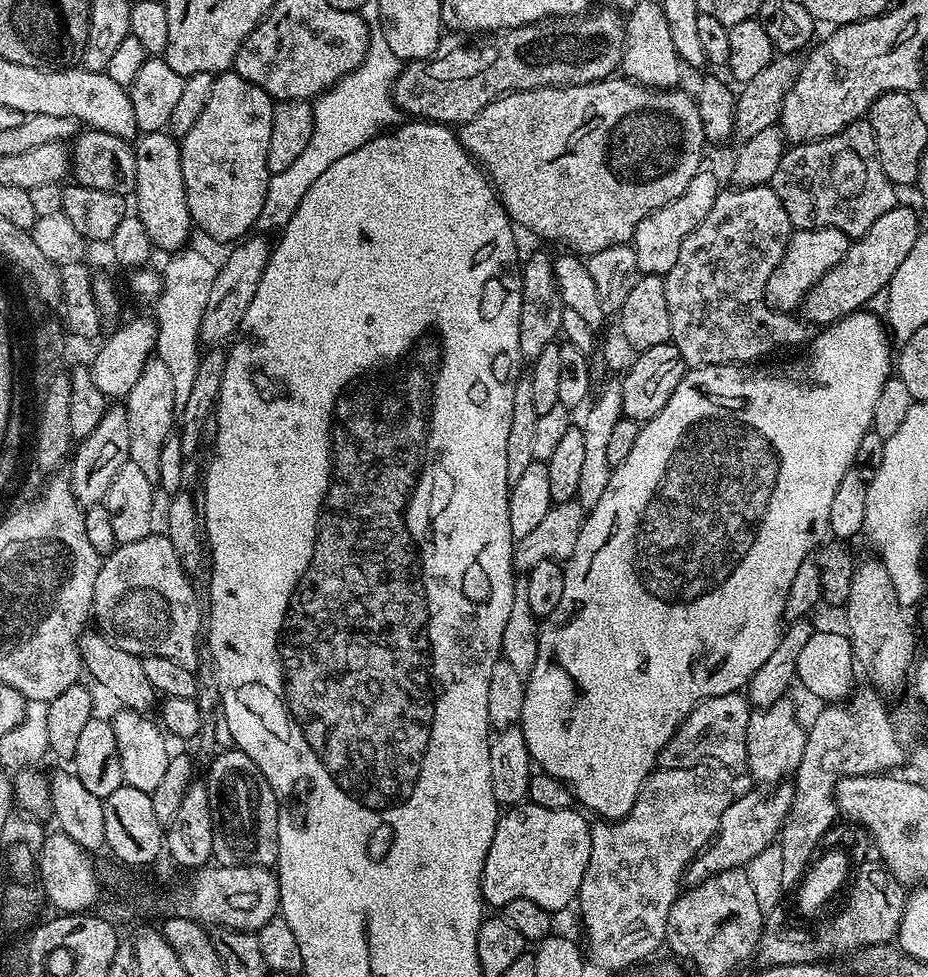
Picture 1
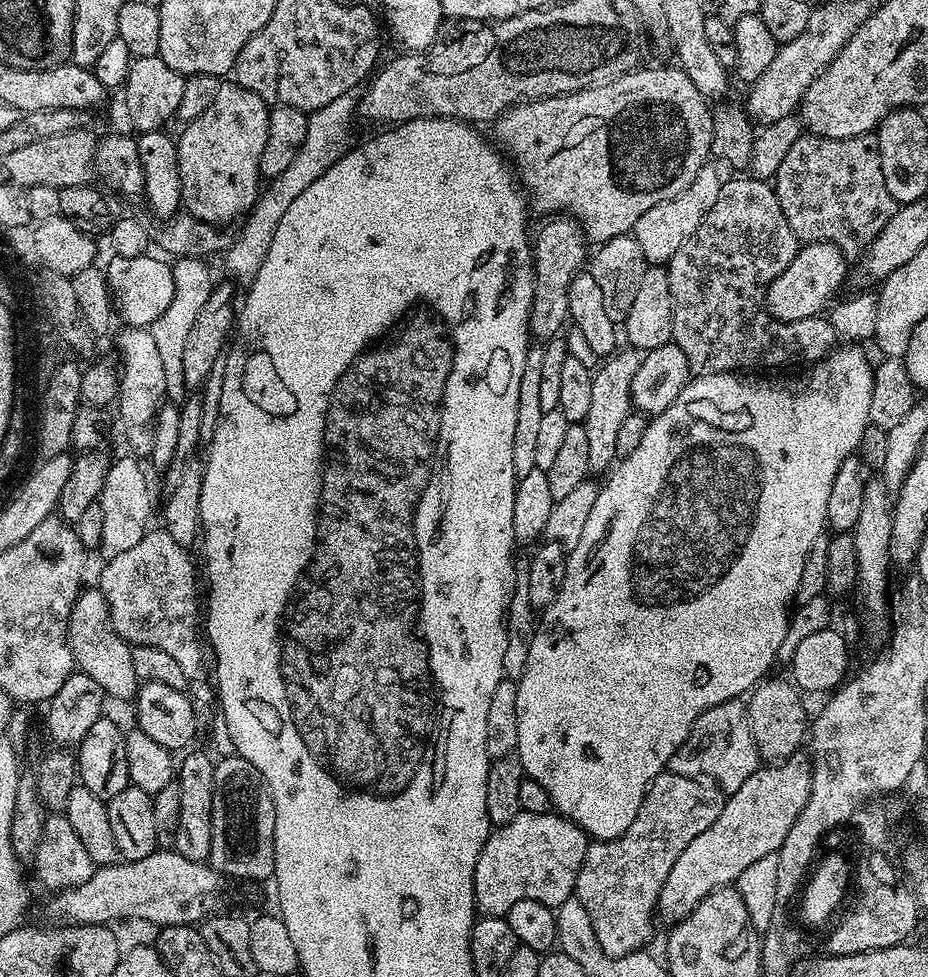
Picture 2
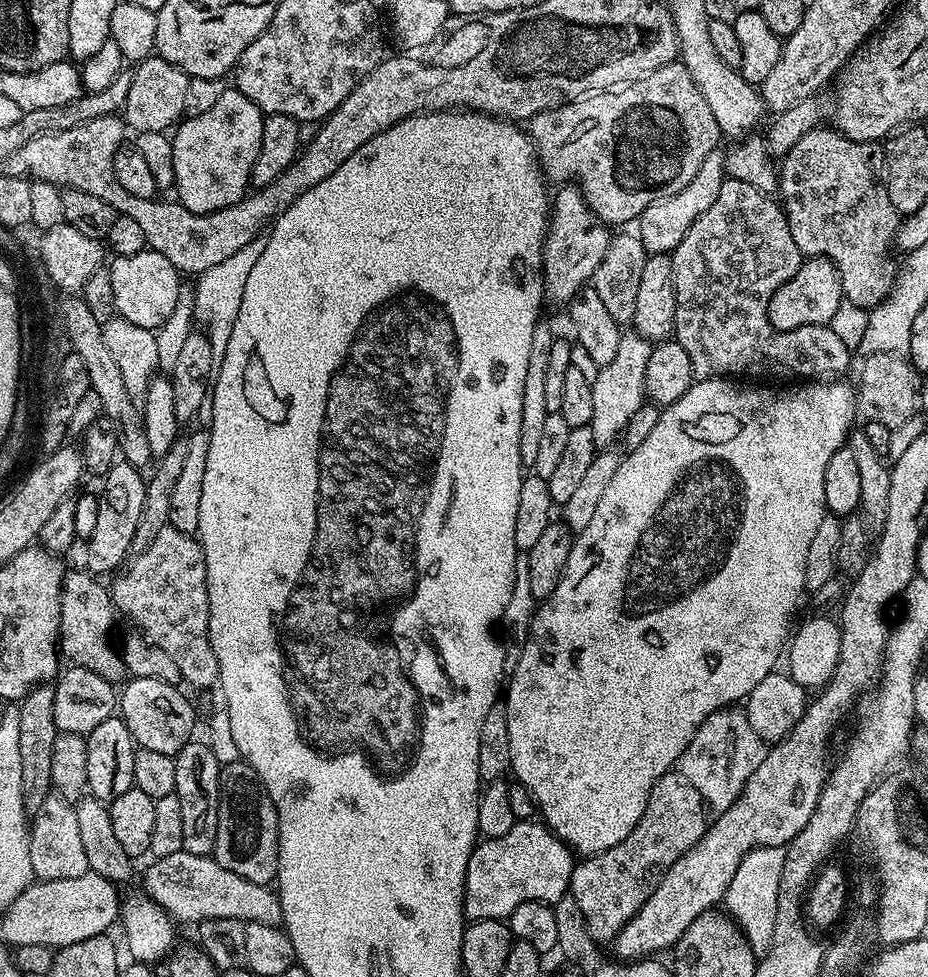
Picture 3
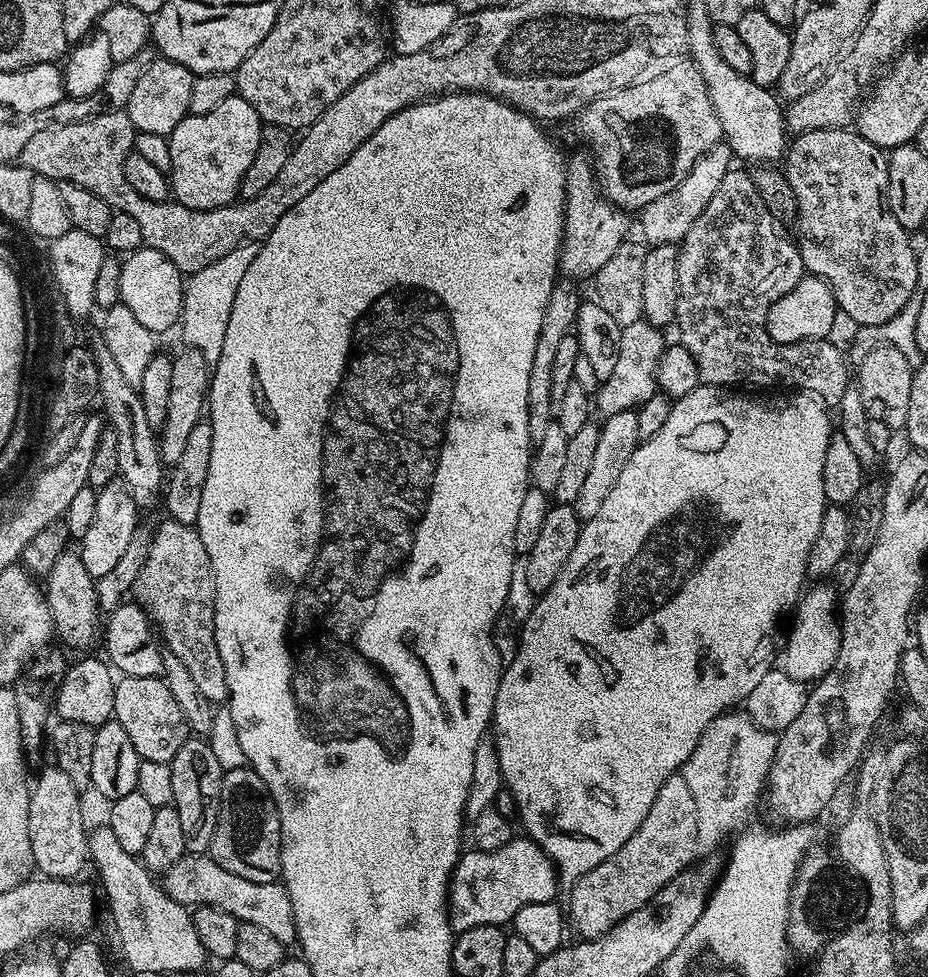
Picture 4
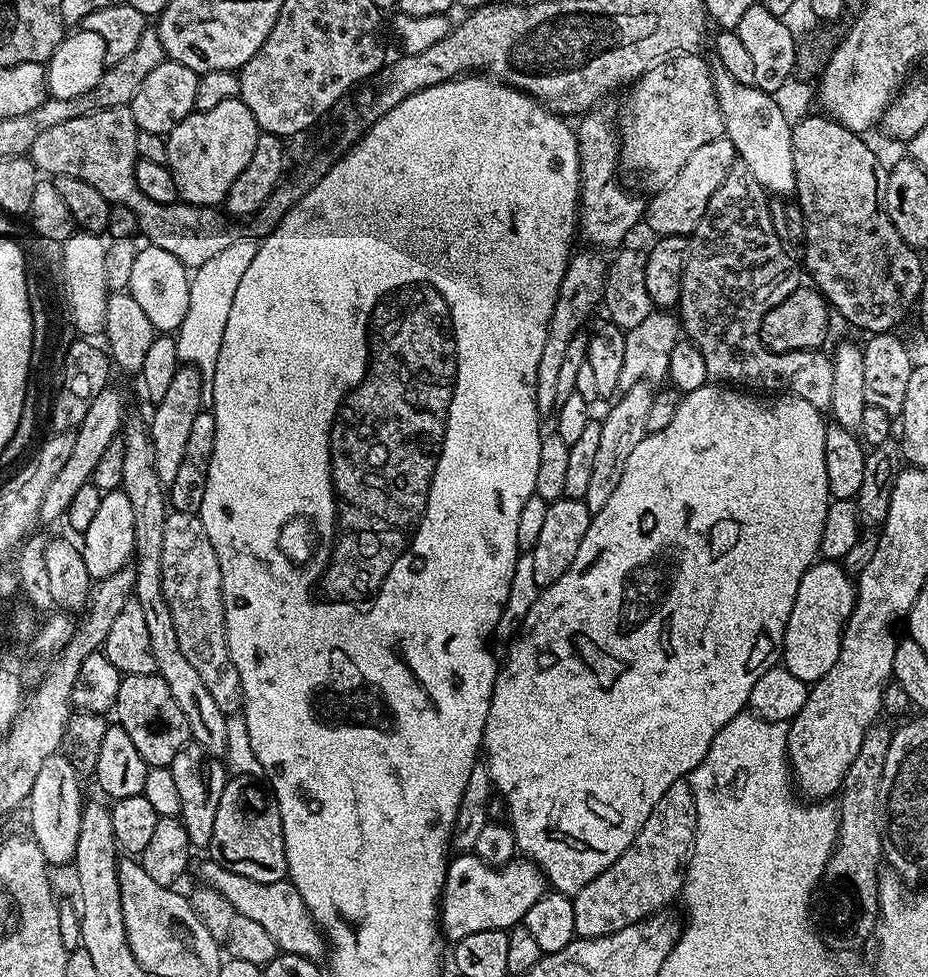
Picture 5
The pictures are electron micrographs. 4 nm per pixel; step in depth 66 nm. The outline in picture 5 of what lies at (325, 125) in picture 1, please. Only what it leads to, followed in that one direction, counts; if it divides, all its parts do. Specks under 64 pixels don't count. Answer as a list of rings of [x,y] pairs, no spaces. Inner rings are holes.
[[[234,242],[218,254],[218,258],[210,258],[201,268],[191,273],[189,282],[189,306],[186,318],[182,319],[179,331],[175,333],[176,345],[178,346],[178,358],[181,365],[194,368],[201,377],[210,378],[214,374],[214,366],[218,362],[218,350],[222,350],[222,334],[226,334],[226,321],[230,319],[230,305],[234,303],[234,294],[238,291],[238,282],[246,275],[246,269],[250,267],[250,261],[254,259],[257,245],[240,244]]]

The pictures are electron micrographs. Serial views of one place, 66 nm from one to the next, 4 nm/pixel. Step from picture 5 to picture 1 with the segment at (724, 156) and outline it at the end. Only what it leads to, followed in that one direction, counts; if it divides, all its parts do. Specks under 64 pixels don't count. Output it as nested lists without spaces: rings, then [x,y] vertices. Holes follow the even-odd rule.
[[[698,171],[694,178],[690,178],[690,186],[686,186],[686,190],[682,190],[682,194],[674,198],[674,202],[646,214],[646,218],[638,222],[638,230],[634,230],[630,243],[643,275],[665,277],[670,270],[674,270],[682,242],[686,242],[686,238],[700,225],[702,218],[710,214],[710,206],[714,206],[714,198],[718,198],[721,190],[722,184],[716,181],[714,173]]]

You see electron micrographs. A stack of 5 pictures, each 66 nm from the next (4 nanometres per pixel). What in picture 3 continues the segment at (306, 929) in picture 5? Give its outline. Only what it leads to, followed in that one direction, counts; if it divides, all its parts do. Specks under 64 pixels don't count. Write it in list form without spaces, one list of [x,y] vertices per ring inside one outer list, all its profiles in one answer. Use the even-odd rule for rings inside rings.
[[[183,851],[166,854],[151,862],[153,864],[144,876],[143,891],[181,925],[196,926],[201,920],[214,918],[234,918],[245,922],[260,920],[263,924],[274,925],[283,921],[284,911],[279,895],[269,885],[250,882],[250,878],[242,878],[242,874],[226,870],[226,866],[219,864],[212,856]]]

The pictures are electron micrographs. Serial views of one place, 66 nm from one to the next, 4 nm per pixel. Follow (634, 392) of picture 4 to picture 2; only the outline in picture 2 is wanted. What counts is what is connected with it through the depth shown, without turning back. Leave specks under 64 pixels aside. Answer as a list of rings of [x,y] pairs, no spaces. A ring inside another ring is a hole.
[[[624,346],[624,349],[621,347],[612,352],[600,367],[593,371],[594,387],[592,387],[590,410],[586,413],[583,423],[590,453],[590,469],[593,473],[607,473],[617,463],[618,430],[623,420],[634,411],[630,382],[634,382],[634,374],[638,374],[640,357],[641,353],[637,349]]]

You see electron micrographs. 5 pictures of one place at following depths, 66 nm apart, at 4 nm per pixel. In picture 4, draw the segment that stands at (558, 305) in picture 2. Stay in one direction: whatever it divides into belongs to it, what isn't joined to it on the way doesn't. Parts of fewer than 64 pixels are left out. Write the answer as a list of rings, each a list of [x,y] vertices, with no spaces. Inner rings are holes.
[[[587,151],[569,155],[566,160],[566,202],[564,203],[564,237],[560,243],[559,271],[565,277],[595,277],[614,250],[629,239],[628,216],[625,209],[617,208],[600,191],[593,157]]]

